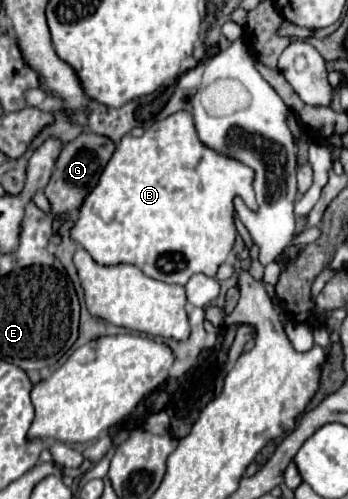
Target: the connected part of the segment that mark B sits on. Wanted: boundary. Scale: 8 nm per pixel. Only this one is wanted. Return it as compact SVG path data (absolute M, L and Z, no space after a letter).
M180 110L154 122L140 138L132 134L122 138L96 188L80 208L72 238L84 246L98 264L134 264L146 276L168 284L184 286L196 272L216 276L220 264L230 258L238 236L234 226L234 198L242 198L250 210L256 210L252 178L254 174L248 166L234 158L224 158L224 154L216 154L216 150L204 146L196 134L192 114Z

